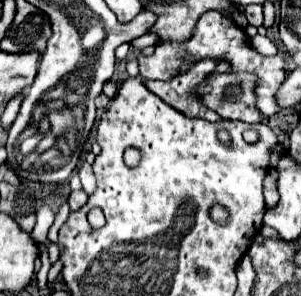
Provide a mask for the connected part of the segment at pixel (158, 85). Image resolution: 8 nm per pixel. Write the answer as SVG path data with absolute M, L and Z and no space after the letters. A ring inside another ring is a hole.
M204 59L191 67L191 70L183 76L177 76L173 80L167 82L159 82L159 80L143 80L143 84L157 94L163 102L167 102L169 106L177 108L179 112L187 114L187 116L197 116L197 118L205 118L209 122L219 122L223 120L221 116L217 116L217 112L205 108L199 104L195 92L195 84L205 76L210 74L219 64L219 59Z

